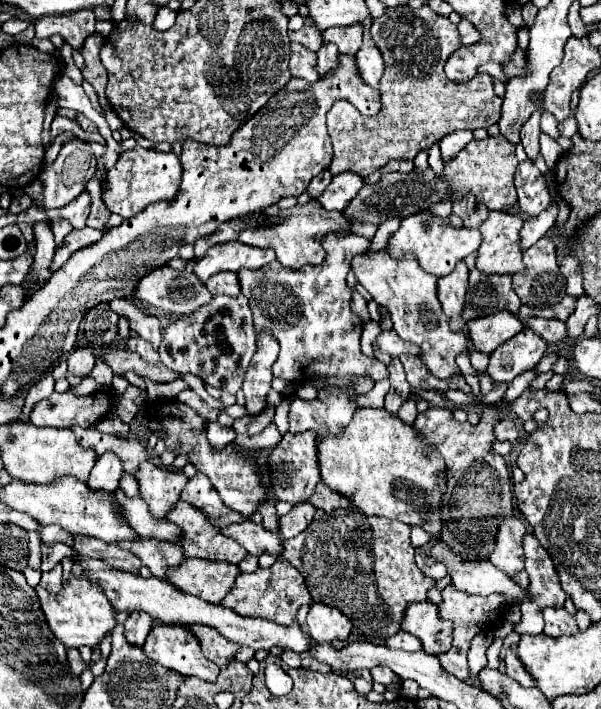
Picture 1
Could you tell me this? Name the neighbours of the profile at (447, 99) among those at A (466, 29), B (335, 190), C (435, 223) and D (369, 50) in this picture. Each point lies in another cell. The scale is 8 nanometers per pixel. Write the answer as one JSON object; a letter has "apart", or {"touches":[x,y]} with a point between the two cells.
{"A":{"touches":[459,35]},"B":{"touches":[350,171]},"C":"apart","D":{"touches":[379,52]}}

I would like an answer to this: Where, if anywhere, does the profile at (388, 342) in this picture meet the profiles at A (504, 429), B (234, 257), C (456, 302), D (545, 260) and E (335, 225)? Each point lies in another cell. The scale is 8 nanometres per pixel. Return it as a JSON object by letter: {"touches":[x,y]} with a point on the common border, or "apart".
{"A":"apart","B":"apart","C":"apart","D":"apart","E":"apart"}

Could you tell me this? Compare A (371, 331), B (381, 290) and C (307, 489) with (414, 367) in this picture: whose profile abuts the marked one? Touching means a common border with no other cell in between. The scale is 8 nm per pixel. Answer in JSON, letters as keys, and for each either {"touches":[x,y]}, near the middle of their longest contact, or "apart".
{"A":"apart","B":{"touches":[432,373]},"C":"apart"}

